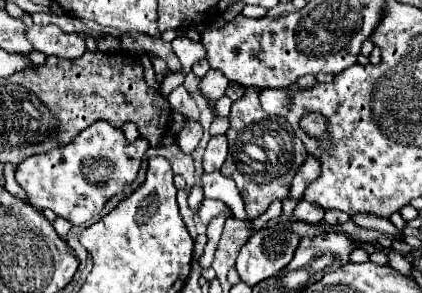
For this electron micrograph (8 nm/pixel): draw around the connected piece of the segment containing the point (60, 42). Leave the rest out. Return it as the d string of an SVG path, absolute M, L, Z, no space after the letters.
M31 26L25 32L27 40L37 52L45 56L59 56L59 58L79 58L85 52L85 42L79 34L67 34L59 26Z

